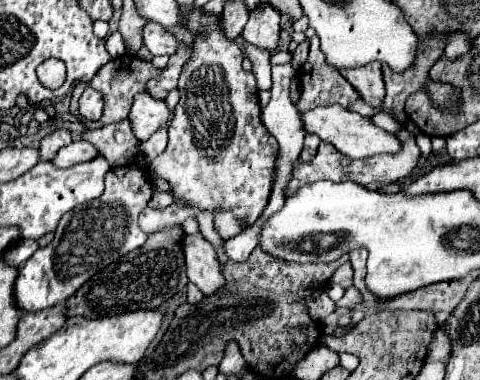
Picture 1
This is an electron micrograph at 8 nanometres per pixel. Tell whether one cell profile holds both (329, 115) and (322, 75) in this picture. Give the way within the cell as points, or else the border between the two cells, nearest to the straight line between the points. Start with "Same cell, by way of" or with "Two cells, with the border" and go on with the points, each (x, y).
Two cells, with the border (300, 112), (307, 112), (317, 107), (335, 104), (344, 106), (345, 109), (352, 112), (357, 112), (365, 118), (371, 118)

